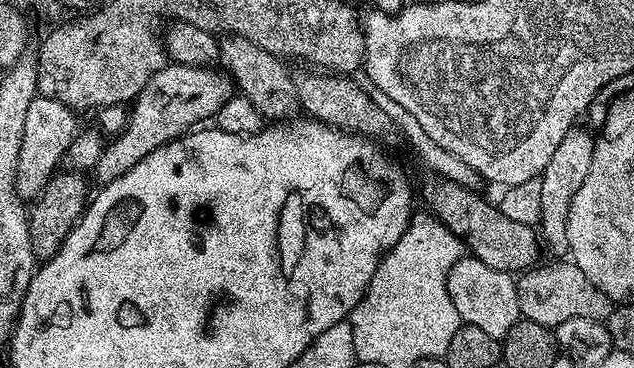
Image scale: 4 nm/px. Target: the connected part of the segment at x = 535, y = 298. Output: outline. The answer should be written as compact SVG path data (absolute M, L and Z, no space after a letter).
M543 264L534 266L516 277L519 310L524 319L539 322L554 330L570 318L608 321L615 307L614 301L610 300L607 294L603 294L603 290L599 290L599 286L595 286L595 282L591 282L591 278L587 278L587 274L583 274L577 264Z

